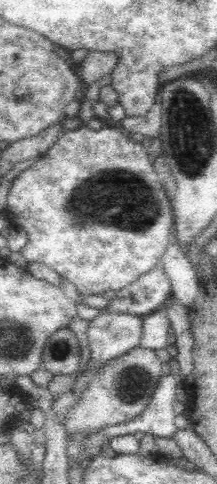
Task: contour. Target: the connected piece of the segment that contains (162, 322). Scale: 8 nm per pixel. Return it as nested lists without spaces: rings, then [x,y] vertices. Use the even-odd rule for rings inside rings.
[[[168,296],[160,308],[143,316],[140,346],[154,351],[166,349],[169,344],[168,331],[171,327],[166,310],[170,304],[172,304],[172,296]]]

